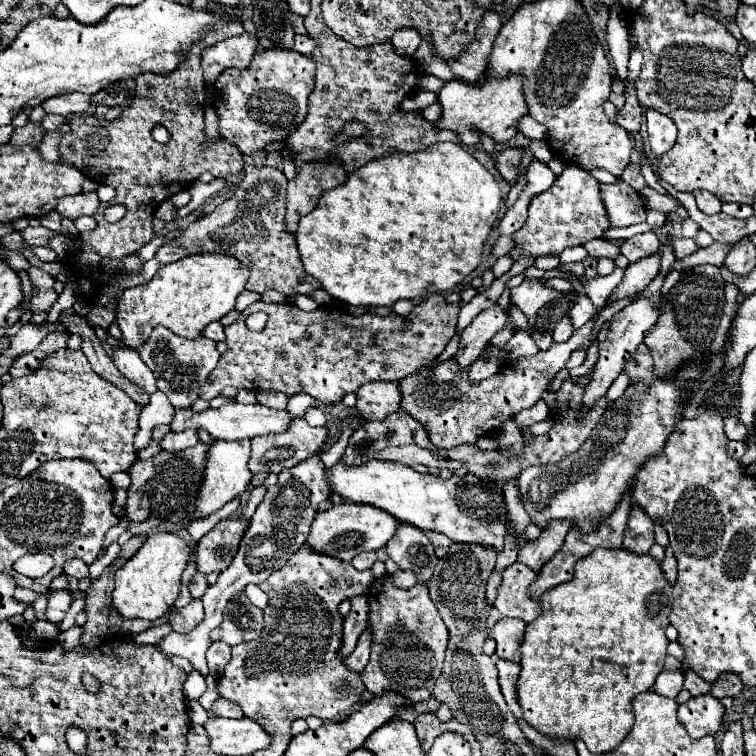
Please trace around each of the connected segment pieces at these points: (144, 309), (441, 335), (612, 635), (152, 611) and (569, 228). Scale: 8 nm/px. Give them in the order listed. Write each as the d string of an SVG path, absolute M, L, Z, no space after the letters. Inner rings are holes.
M221 253L193 255L161 267L149 283L125 289L117 301L117 325L123 333L121 343L137 349L149 339L157 325L163 325L185 339L201 337L209 323L219 321L235 307L235 299L245 289L247 279L249 269L237 259Z
M435 293L421 305L415 305L405 317L411 327L403 329L403 317L395 313L387 317L375 313L355 317L333 305L307 313L293 303L275 305L257 301L249 305L233 325L225 327L227 351L201 387L199 397L211 401L221 395L223 387L233 385L247 391L281 391L287 397L307 393L325 405L335 405L347 393L357 393L357 389L369 381L401 381L427 367L443 353L449 339L455 335L457 313L457 303L449 305L443 295ZM255 311L269 315L267 327L259 333L249 331L245 325L245 319Z
M595 549L591 555L587 555L585 559L581 559L575 567L575 579L561 583L553 589L549 589L545 595L541 595L541 607L543 613L541 617L537 617L535 621L531 621L527 625L525 631L525 639L521 645L521 673L517 679L517 703L523 709L523 719L525 723L529 723L535 731L539 731L545 737L551 739L567 739L567 741L575 741L575 739L583 739L587 749L593 753L609 753L613 749L617 749L617 745L627 737L627 733L631 731L635 717L633 717L633 707L631 701L639 695L651 689L651 685L655 683L657 675L663 671L665 665L665 657L667 657L667 637L665 637L665 627L669 625L669 613L671 613L671 591L673 585L667 583L667 579L663 577L663 571L659 567L659 561L655 561L651 555L647 557L635 557L635 553L629 553L625 549L619 551L607 551L607 549Z
M155 533L147 537L143 547L115 571L115 589L111 607L123 619L155 621L175 603L181 587L181 573L187 567L189 545L173 533Z
M567 165L555 183L541 193L541 197L533 197L533 205L529 205L529 217L523 229L513 235L519 249L513 249L511 255L517 261L527 255L539 257L547 253L561 253L567 247L583 245L591 239L603 239L605 231L609 229L611 223L601 201L599 183L591 177L591 173L577 169L575 165Z

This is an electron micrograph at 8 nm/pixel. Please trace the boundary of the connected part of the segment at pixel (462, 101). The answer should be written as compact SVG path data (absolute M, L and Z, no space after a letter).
M483 79L481 87L469 87L461 81L449 81L437 93L437 101L441 103L441 119L435 123L439 129L453 131L459 141L467 147L481 141L481 135L491 137L495 143L509 141L517 135L517 121L527 115L525 97L521 93L521 79Z

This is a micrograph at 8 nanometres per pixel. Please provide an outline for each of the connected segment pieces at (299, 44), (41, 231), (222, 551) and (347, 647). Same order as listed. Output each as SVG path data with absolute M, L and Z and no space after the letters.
M295 35L295 47L293 47L297 53L303 53L303 55L309 55L313 51L313 39L309 35Z
M25 227L21 231L21 237L23 237L23 243L27 247L35 247L35 245L47 245L47 241L51 237L55 237L57 233L53 231L47 231L45 227Z
M249 517L221 519L197 545L197 569L201 573L225 571L239 549L249 521Z
M357 595L351 599L351 613L343 621L343 651L339 651L339 657L343 659L355 649L359 635L367 627L367 597Z

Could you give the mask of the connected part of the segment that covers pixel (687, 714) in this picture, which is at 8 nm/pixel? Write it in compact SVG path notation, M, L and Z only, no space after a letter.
M713 695L691 697L687 703L679 705L679 721L693 739L705 735L715 735L723 727L725 707Z

